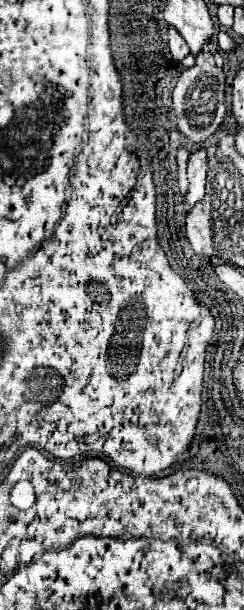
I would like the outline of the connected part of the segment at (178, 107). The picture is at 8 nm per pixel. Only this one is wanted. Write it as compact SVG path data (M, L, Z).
M206 44L196 56L196 66L182 70L176 88L172 92L174 100L174 114L178 122L178 130L192 142L200 144L208 140L222 124L226 116L226 102L224 102L224 72L214 64L214 58Z

